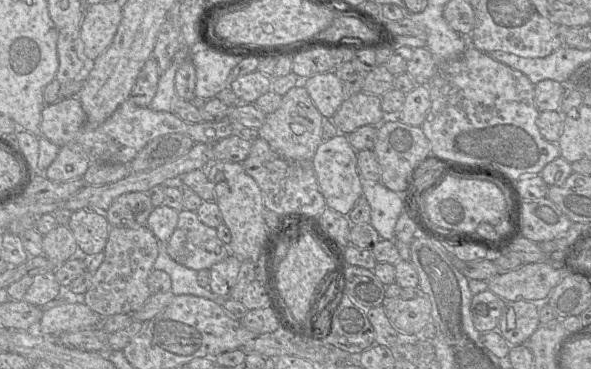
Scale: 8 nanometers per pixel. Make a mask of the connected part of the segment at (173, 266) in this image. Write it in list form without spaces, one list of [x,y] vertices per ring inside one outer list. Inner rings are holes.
[[[158,240],[158,256],[154,262],[153,270],[163,270],[171,278],[171,291],[175,295],[189,294],[207,298],[220,305],[226,300],[213,293],[208,288],[201,287],[197,281],[198,271],[187,268],[174,261],[167,252],[166,243]]]

